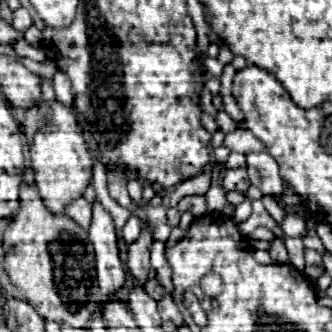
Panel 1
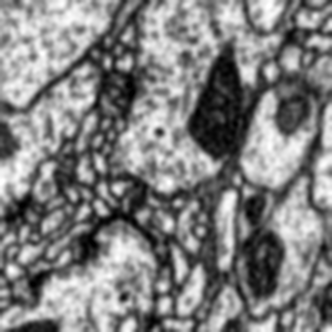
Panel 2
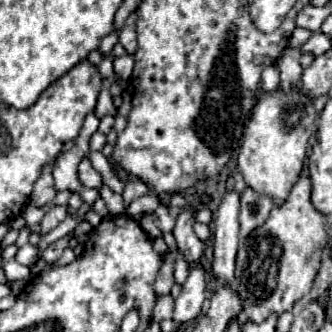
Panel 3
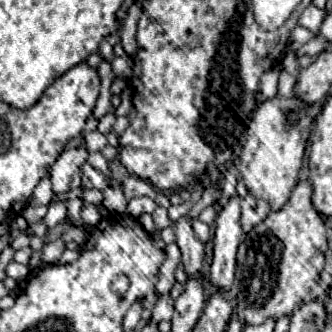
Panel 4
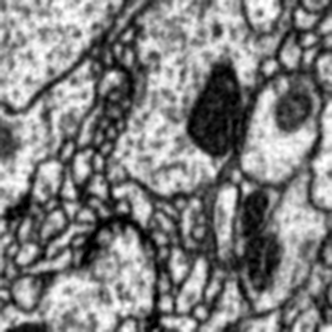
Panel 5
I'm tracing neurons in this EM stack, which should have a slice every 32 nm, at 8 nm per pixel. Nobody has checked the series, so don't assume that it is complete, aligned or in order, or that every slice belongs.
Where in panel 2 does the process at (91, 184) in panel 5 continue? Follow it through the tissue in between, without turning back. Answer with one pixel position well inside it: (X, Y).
(101, 189)

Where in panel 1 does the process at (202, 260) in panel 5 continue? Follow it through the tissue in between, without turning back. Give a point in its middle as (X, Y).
(142, 307)

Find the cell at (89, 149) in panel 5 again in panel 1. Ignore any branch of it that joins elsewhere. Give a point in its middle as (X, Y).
(235, 180)

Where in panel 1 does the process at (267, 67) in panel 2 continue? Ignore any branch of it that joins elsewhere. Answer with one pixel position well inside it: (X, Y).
(61, 84)

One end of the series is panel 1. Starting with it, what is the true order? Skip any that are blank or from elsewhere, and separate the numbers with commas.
1, 4, 3, 2, 5

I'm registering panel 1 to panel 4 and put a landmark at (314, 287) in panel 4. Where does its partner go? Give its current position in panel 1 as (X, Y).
(17, 287)

